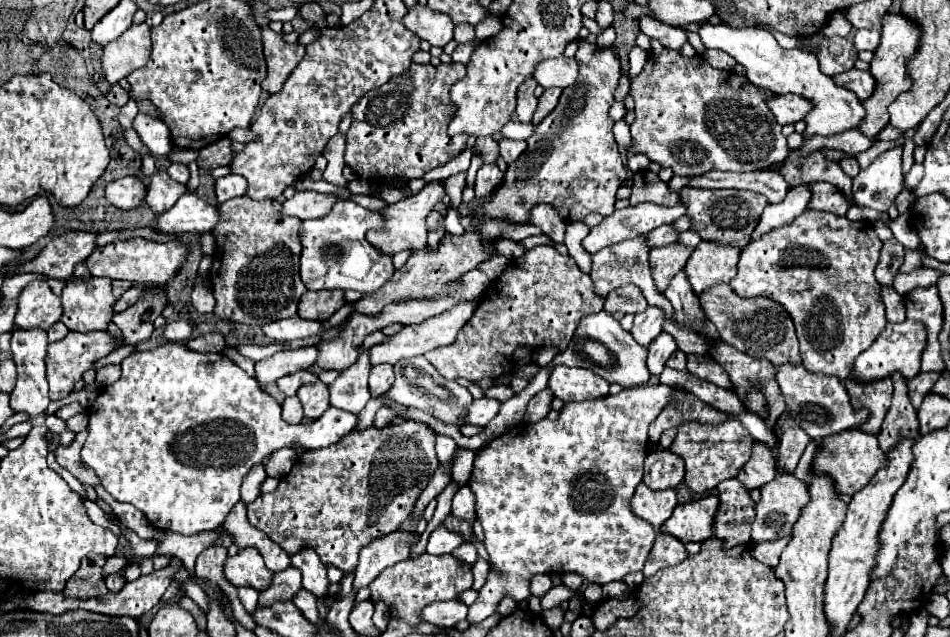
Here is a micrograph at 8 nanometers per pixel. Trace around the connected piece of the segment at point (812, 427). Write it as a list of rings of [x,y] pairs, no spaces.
[[[778,365],[776,377],[792,419],[816,441],[850,427],[858,427],[862,421],[866,421],[866,409],[856,411],[850,405],[846,387],[836,377],[818,377],[816,373],[806,371],[802,365]]]

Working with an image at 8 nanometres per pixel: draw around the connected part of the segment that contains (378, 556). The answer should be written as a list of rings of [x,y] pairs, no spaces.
[[[398,529],[394,533],[388,533],[370,545],[366,545],[360,553],[360,563],[354,571],[354,589],[368,587],[378,573],[382,573],[386,567],[392,567],[400,561],[406,561],[410,555],[410,547],[420,537],[414,531]]]

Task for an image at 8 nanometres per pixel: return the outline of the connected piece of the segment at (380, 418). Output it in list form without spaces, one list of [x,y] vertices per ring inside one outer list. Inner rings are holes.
[[[384,407],[384,409],[380,409],[378,413],[376,413],[376,417],[374,417],[374,427],[386,427],[386,425],[390,425],[392,421],[394,421],[394,411],[392,409],[388,409],[388,407]]]

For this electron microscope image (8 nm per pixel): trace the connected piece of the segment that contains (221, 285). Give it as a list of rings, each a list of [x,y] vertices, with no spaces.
[[[248,195],[220,203],[220,213],[222,217],[212,229],[216,251],[210,269],[216,319],[266,325],[270,321],[294,317],[298,313],[298,301],[306,293],[298,275],[302,249],[298,233],[302,221],[282,215],[280,201],[254,201]]]

